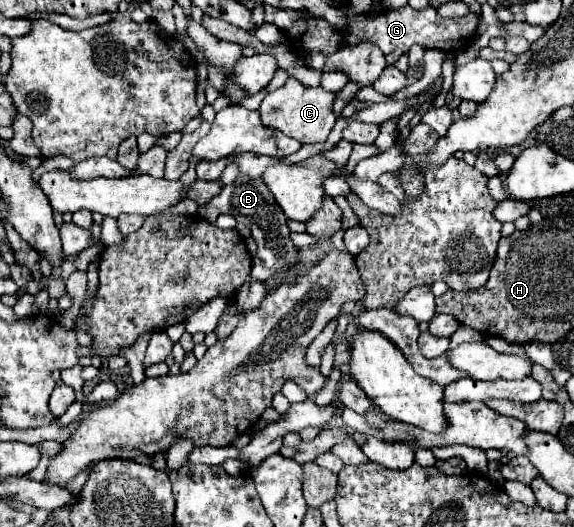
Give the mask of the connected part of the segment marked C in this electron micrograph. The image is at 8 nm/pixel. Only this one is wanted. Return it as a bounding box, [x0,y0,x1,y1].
[259,78,337,144]

